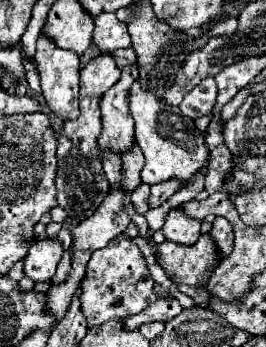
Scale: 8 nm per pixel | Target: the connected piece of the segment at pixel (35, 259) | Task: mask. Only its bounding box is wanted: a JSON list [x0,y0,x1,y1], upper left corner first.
[24,239,62,281]

